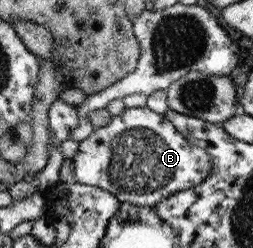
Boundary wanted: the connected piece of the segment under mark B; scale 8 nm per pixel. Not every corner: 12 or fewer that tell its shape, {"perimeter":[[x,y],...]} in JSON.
{"perimeter":[[124,108],[78,142],[73,181],[154,208],[209,174],[164,115]]}

